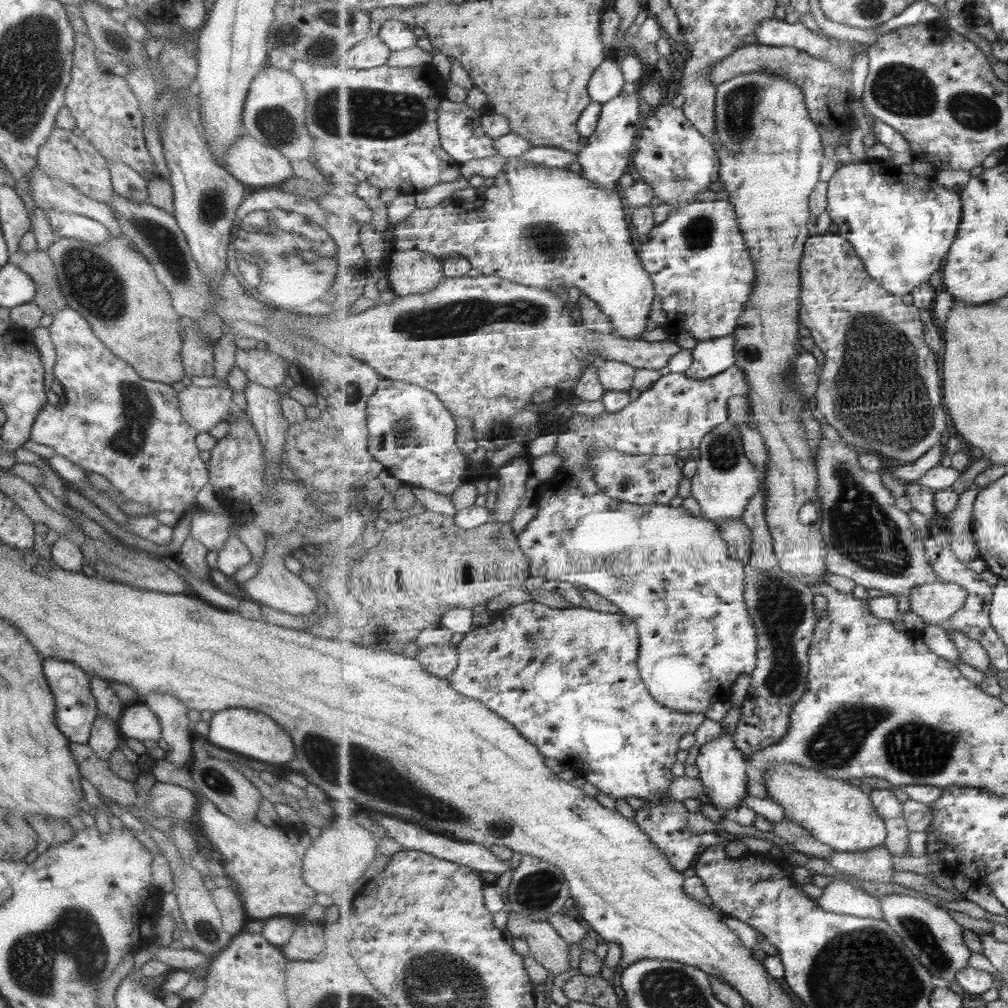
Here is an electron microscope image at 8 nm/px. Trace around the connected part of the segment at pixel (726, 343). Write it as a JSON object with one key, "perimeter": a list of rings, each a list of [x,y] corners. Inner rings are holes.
{"perimeter":[[[730,336],[697,343],[692,349],[693,365],[684,373],[693,380],[705,380],[735,366],[736,337]]]}

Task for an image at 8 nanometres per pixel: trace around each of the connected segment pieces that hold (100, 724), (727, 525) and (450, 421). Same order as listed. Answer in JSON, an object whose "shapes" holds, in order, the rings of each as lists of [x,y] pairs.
{"shapes":[[[[97,716],[90,729],[90,738],[86,746],[102,760],[108,761],[113,750],[117,749],[117,742],[121,734],[118,732],[117,724],[112,724],[105,716]]],[[[743,519],[725,521],[720,524],[719,530],[727,541],[731,556],[743,562],[750,560],[754,551],[754,533]]],[[[382,379],[378,390],[368,403],[368,427],[370,428],[370,453],[386,467],[387,472],[411,488],[425,488],[439,494],[453,494],[463,486],[467,472],[468,454],[458,445],[456,416],[434,393],[421,385],[399,380]]]]}

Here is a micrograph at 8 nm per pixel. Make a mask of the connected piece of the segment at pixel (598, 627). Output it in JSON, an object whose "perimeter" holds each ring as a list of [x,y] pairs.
{"perimeter":[[[527,601],[511,606],[504,611],[496,611],[492,622],[467,632],[458,644],[460,652],[459,666],[453,670],[453,674],[448,680],[457,692],[471,699],[479,700],[490,710],[498,713],[504,720],[510,721],[526,737],[526,740],[538,746],[538,750],[543,754],[543,757],[553,758],[559,761],[562,766],[570,766],[579,777],[583,777],[586,782],[596,786],[600,794],[605,794],[605,796],[615,800],[619,800],[619,798],[627,800],[629,797],[645,799],[645,808],[636,811],[638,826],[647,834],[647,837],[651,838],[661,848],[661,852],[671,860],[671,864],[679,872],[683,872],[687,868],[692,868],[697,862],[697,858],[700,856],[699,847],[727,846],[729,844],[727,838],[720,837],[716,832],[692,834],[686,828],[686,821],[688,820],[688,815],[691,814],[691,810],[687,808],[687,804],[684,801],[673,800],[671,796],[667,796],[667,790],[671,790],[671,783],[675,782],[676,778],[674,765],[679,762],[679,742],[681,742],[681,738],[685,734],[696,735],[697,730],[703,725],[706,718],[703,714],[676,712],[655,701],[645,682],[642,681],[642,672],[638,664],[640,648],[641,641],[638,633],[638,624],[623,612],[615,614],[604,613],[590,609],[588,606],[572,609],[551,608],[551,606],[546,606],[537,601]]]}

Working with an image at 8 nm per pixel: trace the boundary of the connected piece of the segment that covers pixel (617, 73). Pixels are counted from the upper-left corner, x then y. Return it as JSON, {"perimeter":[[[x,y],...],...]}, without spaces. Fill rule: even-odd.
{"perimeter":[[[605,59],[605,62],[591,77],[588,91],[591,100],[603,105],[622,94],[626,78],[624,77],[619,59]]]}

